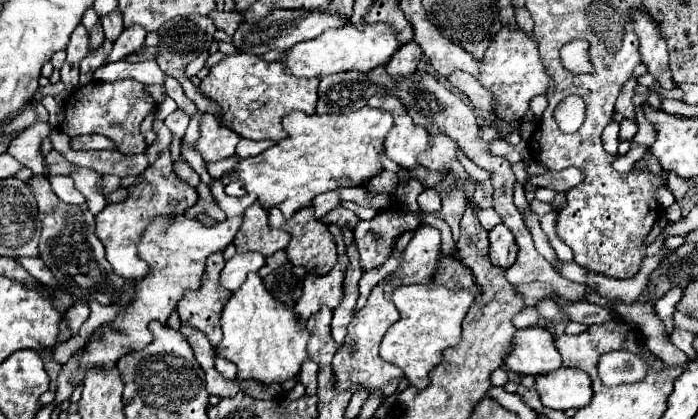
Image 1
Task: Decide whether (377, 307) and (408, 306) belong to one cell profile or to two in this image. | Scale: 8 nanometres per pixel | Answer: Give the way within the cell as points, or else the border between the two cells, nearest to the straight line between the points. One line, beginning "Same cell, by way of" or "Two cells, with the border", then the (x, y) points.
Two cells, with the border (390, 299), (393, 301), (395, 308), (398, 308), (399, 319), (385, 334), (380, 345), (379, 354), (384, 361), (400, 368), (404, 378)

